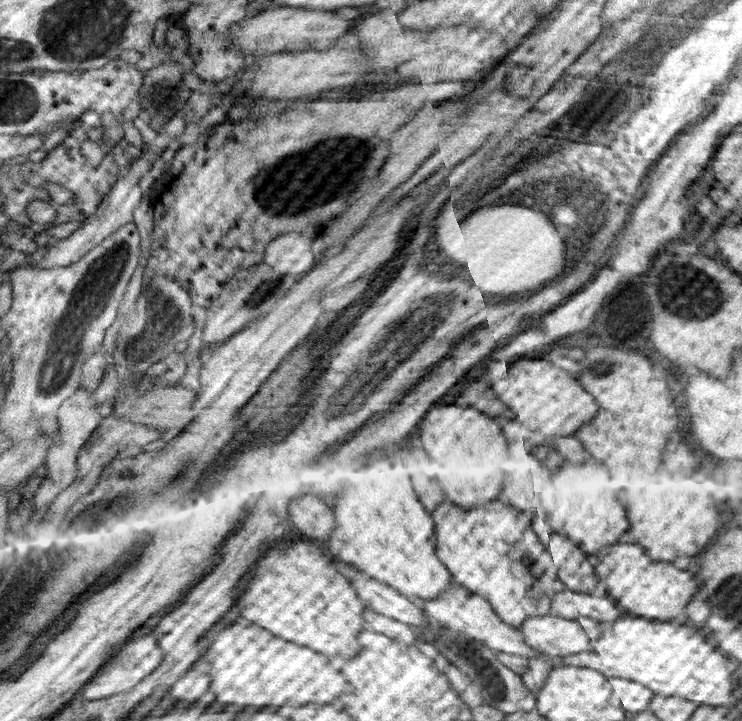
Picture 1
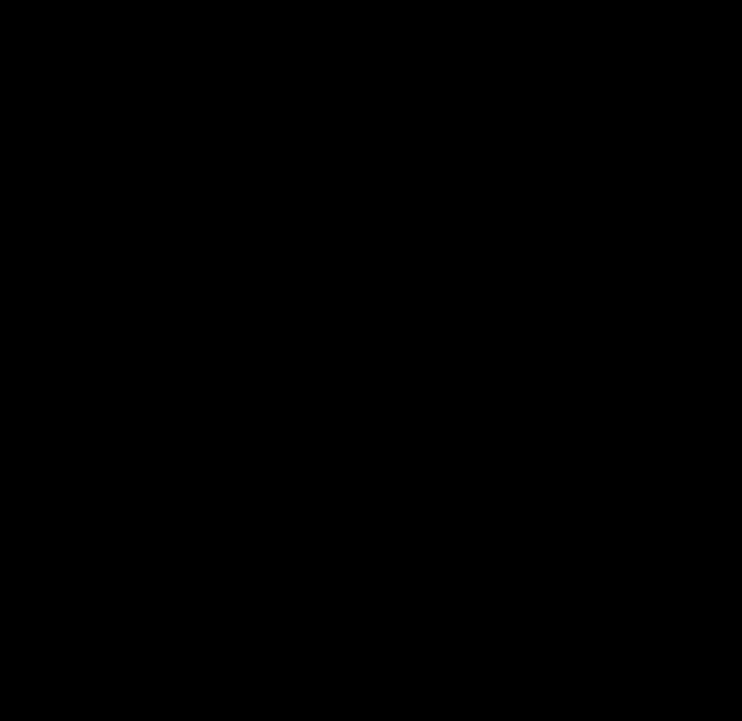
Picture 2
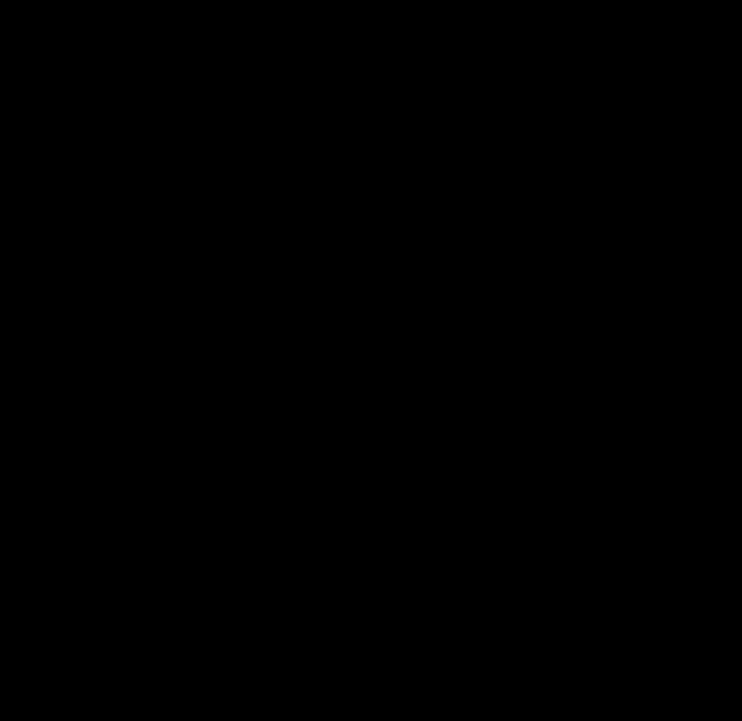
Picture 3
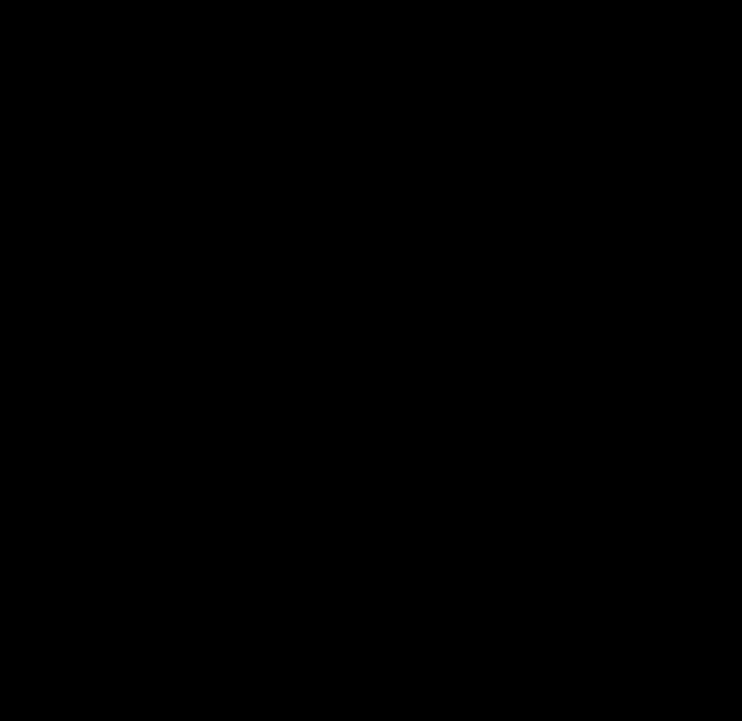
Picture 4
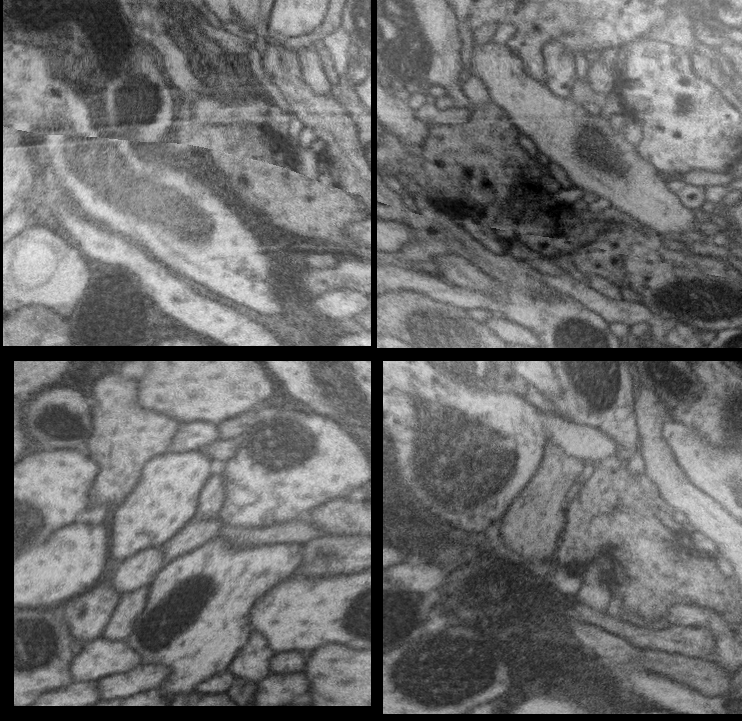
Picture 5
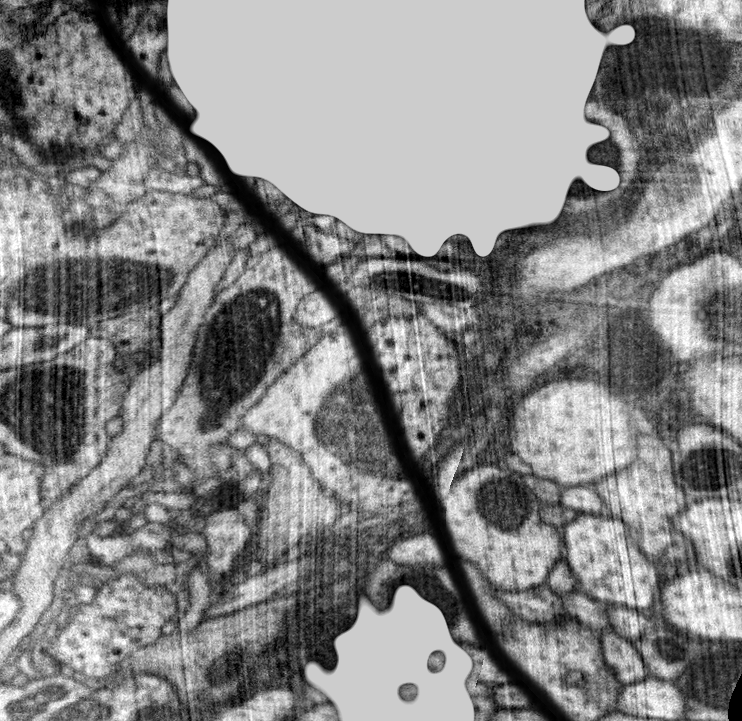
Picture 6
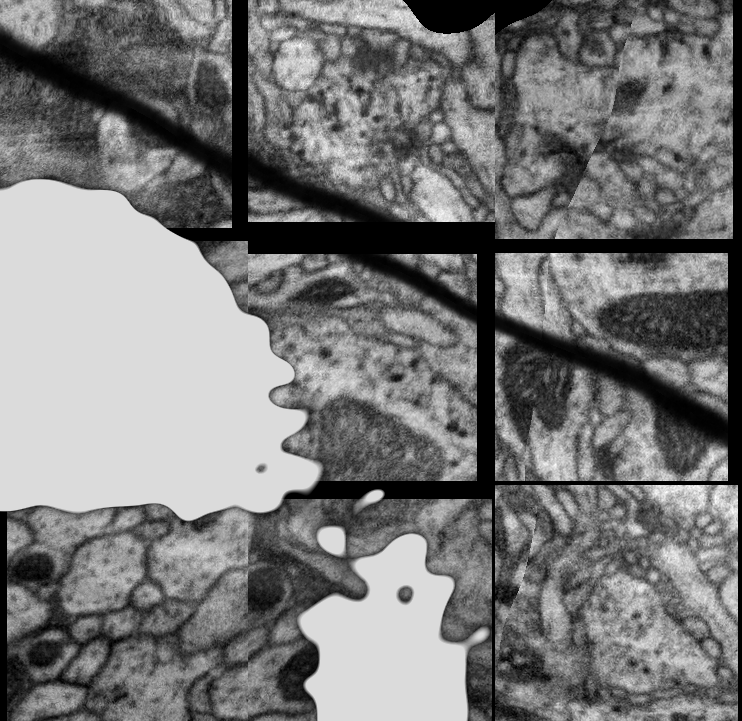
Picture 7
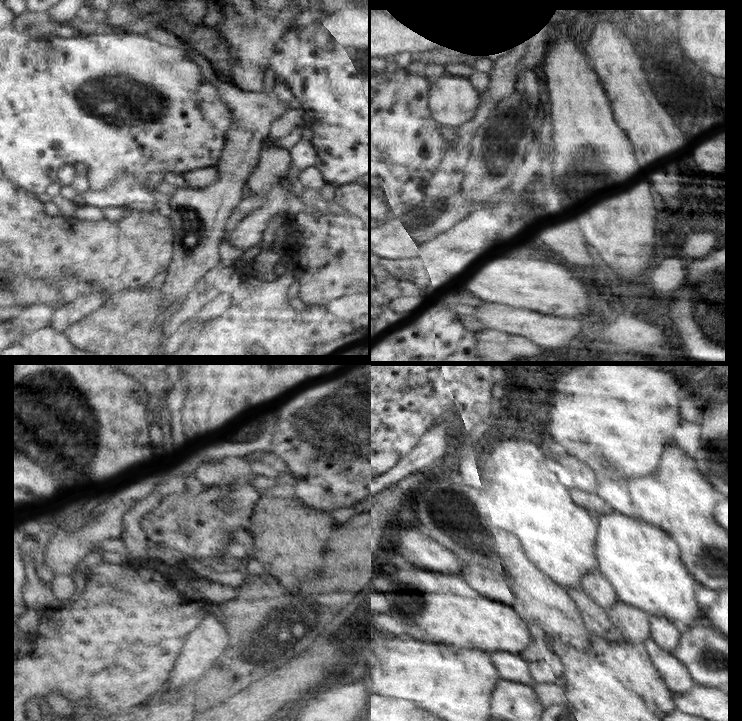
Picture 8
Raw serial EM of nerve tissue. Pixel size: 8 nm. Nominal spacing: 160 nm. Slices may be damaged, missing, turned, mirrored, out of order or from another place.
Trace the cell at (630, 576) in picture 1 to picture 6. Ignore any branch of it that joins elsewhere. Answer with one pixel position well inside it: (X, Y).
(696, 606)

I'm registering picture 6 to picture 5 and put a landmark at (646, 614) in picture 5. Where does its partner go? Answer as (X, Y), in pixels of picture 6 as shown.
(158, 601)

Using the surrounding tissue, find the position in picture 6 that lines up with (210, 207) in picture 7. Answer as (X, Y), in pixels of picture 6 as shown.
(514, 256)

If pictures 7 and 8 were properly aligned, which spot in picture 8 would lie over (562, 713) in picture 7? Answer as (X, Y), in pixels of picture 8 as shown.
(199, 706)

